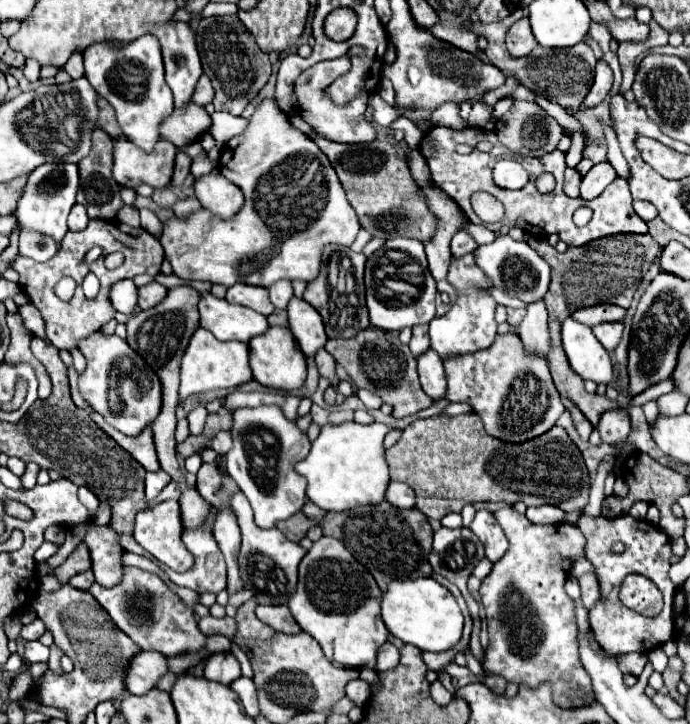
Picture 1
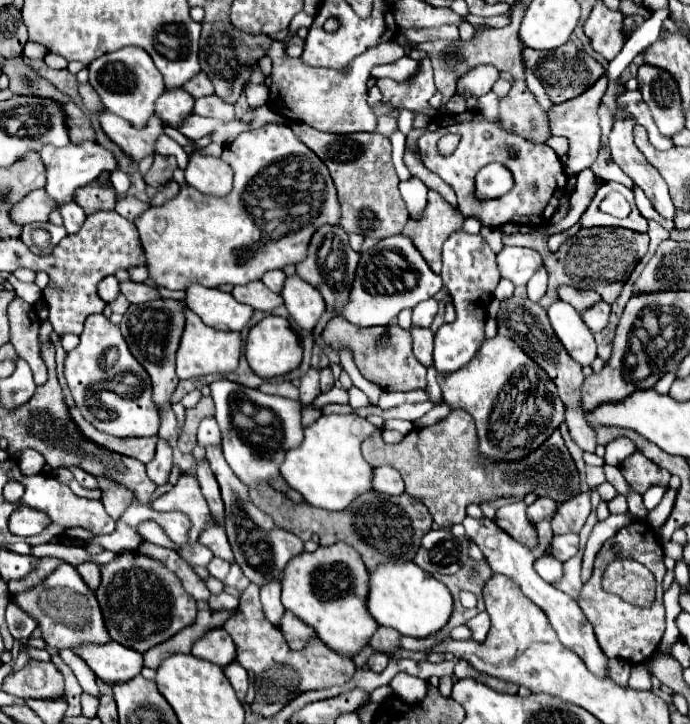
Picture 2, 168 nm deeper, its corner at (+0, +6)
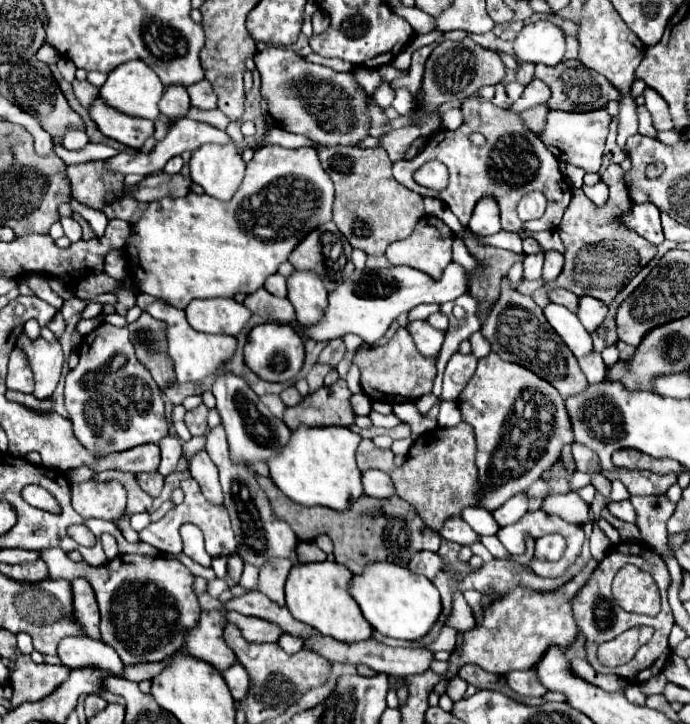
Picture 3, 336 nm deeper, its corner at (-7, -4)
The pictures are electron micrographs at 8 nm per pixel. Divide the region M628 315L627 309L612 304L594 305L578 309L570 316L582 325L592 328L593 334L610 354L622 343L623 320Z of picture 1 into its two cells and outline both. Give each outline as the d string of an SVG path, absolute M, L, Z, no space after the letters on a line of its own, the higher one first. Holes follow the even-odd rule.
M602 304L578 309L578 311L573 312L570 316L582 325L595 328L595 325L601 325L601 323L623 322L627 315L627 309L624 309L624 307Z
M623 322L601 323L601 325L595 325L595 328L592 328L592 330L599 343L603 345L609 354L615 351L619 343L622 343Z

